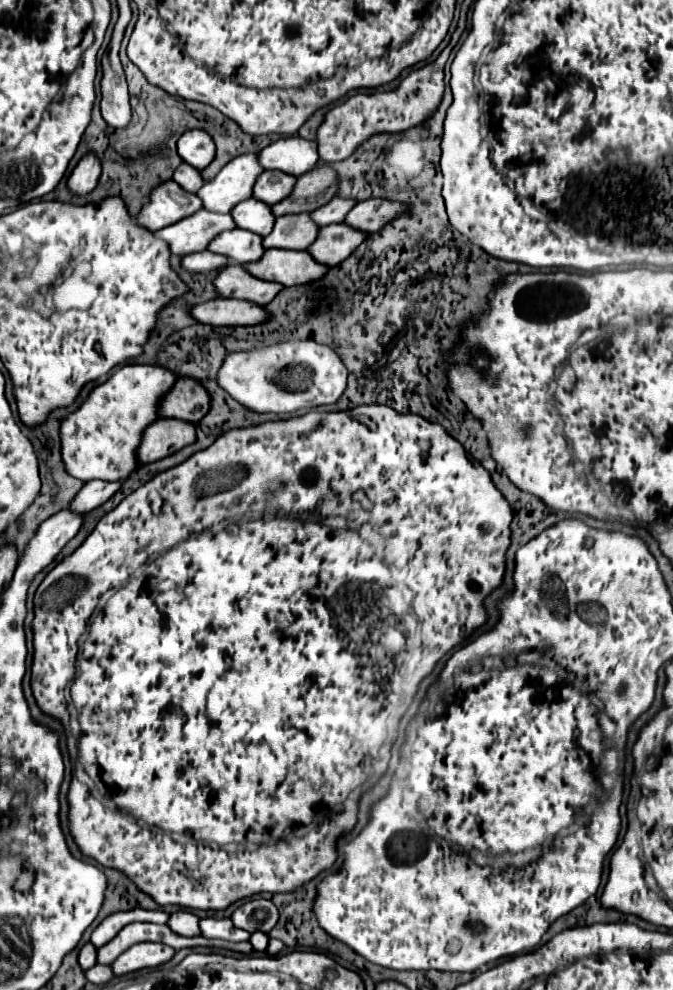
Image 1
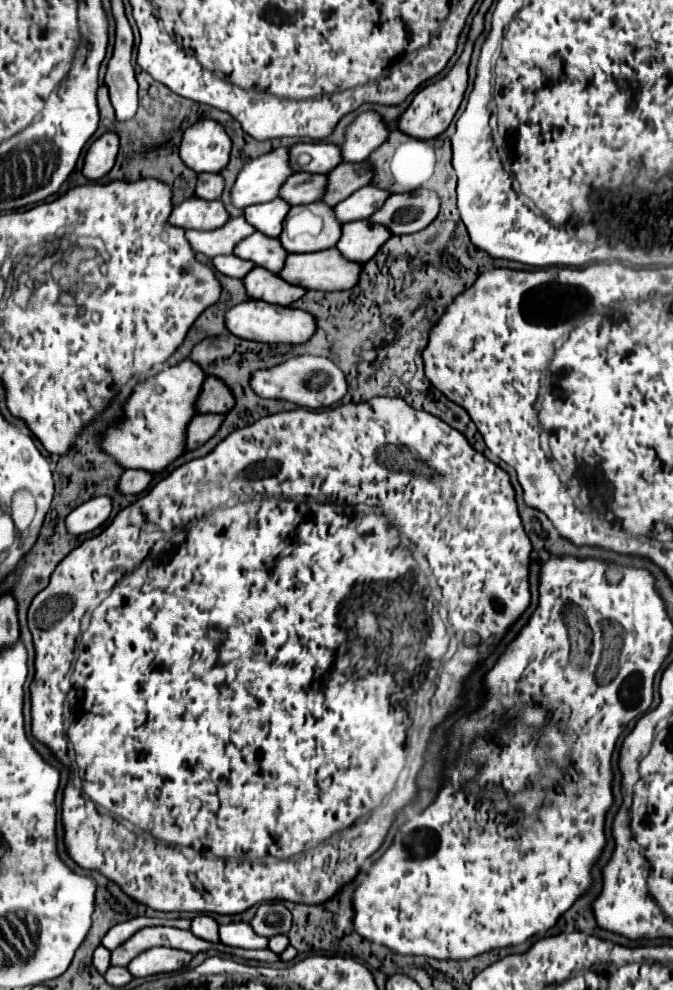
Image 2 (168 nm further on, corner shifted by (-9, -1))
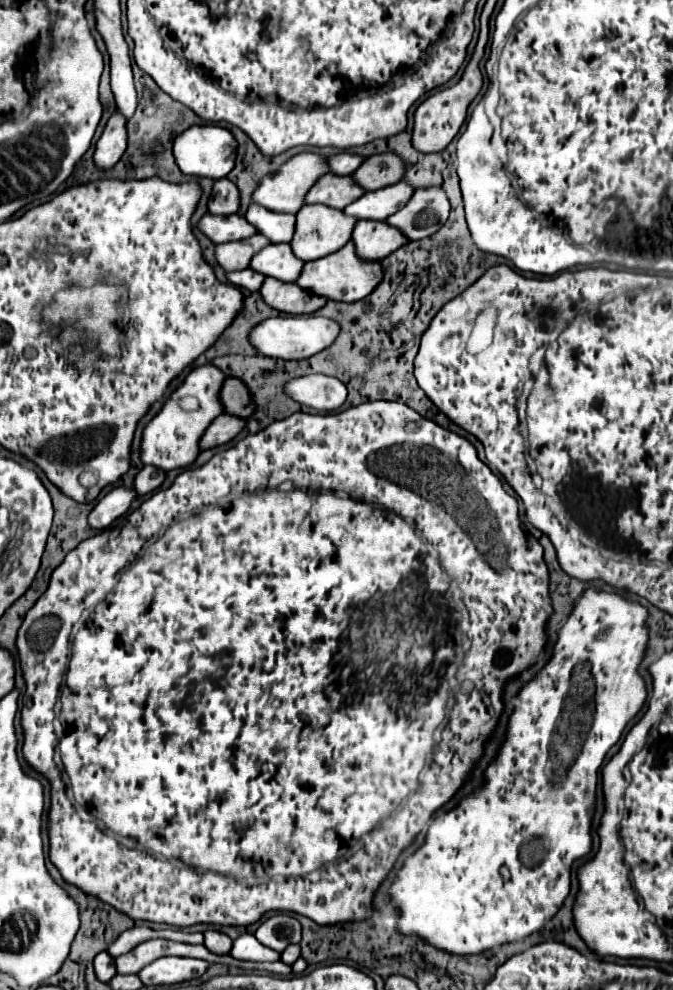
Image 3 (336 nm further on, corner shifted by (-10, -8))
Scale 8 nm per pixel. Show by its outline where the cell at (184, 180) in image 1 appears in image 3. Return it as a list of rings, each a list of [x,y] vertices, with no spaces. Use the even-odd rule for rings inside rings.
[[[221,179],[213,185],[213,195],[207,203],[209,213],[231,215],[239,211],[239,191],[229,179]]]

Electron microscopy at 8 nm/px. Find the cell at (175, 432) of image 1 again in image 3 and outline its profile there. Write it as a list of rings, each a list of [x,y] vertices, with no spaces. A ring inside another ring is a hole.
[[[225,413],[219,415],[205,431],[201,439],[201,449],[213,449],[213,447],[229,443],[243,431],[243,427],[245,427],[245,421],[237,419],[235,415],[225,415]]]

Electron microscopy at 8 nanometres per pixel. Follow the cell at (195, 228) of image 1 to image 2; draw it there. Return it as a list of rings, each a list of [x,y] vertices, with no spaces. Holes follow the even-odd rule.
[[[244,216],[230,218],[222,228],[216,230],[186,230],[186,240],[194,252],[214,258],[218,254],[232,254],[232,248],[246,236],[256,232]]]

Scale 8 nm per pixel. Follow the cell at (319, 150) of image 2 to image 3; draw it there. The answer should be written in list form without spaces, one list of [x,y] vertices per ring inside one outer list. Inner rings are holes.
[[[339,153],[329,157],[329,165],[331,171],[337,175],[351,175],[353,171],[359,169],[359,165],[365,161],[365,157],[357,155],[357,153]]]

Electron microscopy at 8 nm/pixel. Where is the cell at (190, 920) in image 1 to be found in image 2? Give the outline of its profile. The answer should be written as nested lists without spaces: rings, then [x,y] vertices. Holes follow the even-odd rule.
[[[204,914],[196,916],[196,918],[192,920],[190,930],[192,930],[194,936],[200,936],[200,938],[204,938],[204,940],[208,940],[208,942],[218,942],[218,924],[216,924],[216,920],[210,918],[210,916],[204,916]]]

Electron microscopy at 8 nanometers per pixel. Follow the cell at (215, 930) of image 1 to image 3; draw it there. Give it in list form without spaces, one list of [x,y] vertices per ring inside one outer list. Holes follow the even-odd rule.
[[[245,933],[233,941],[231,955],[241,961],[277,961],[277,959],[281,959],[281,955],[277,951],[261,945],[255,939],[255,935],[251,935],[251,933]]]

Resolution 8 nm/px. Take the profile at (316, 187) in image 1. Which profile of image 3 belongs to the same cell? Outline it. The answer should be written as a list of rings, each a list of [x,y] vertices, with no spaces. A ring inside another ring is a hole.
[[[387,151],[365,159],[365,163],[353,173],[353,179],[367,191],[375,191],[401,181],[405,175],[405,161],[399,155]]]

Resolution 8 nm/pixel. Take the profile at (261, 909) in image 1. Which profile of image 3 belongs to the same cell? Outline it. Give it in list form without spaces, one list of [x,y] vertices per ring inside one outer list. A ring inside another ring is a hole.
[[[277,913],[259,925],[255,937],[265,947],[283,951],[287,945],[301,941],[301,923],[287,913]]]

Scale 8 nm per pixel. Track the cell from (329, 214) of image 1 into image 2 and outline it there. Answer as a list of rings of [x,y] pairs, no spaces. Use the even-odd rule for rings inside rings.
[[[364,186],[334,206],[336,218],[340,224],[370,218],[372,212],[376,212],[384,204],[386,196],[390,196],[390,192],[380,190],[376,186]]]

